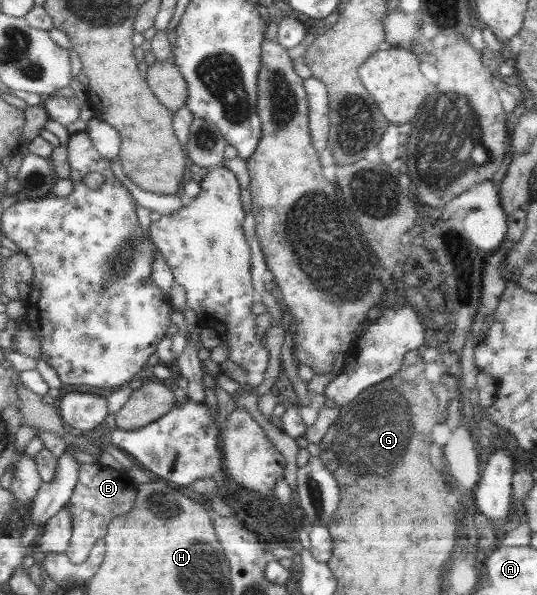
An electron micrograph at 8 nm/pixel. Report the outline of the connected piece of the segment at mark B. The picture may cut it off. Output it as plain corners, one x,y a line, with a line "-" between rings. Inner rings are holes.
110,461
84,463
79,465
77,485
73,489
70,501
64,506
70,508
72,535
65,554
74,565
84,563
98,539
106,535
106,529
114,517
128,513
134,507
137,485
130,477

